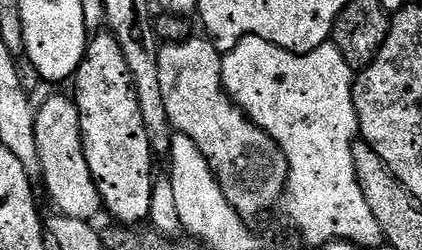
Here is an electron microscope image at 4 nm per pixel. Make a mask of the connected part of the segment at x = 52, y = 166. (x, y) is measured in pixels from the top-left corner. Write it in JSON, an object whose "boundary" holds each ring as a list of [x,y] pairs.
{"boundary":[[[56,94],[44,103],[35,107],[36,112],[36,139],[38,140],[38,154],[40,156],[40,174],[44,178],[44,186],[52,197],[55,209],[68,218],[95,219],[96,213],[101,213],[102,203],[100,193],[90,176],[90,164],[86,164],[86,156],[82,148],[82,128],[80,127],[80,113],[75,101],[71,97],[63,98]]]}

